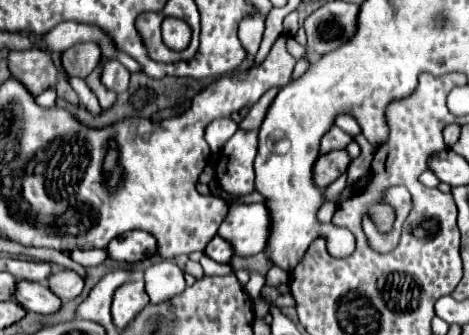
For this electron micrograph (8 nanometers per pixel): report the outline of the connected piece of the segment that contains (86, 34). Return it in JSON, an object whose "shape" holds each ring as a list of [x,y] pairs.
{"shape":[[[66,21],[56,25],[52,31],[48,31],[46,39],[42,41],[42,49],[52,49],[52,51],[66,51],[68,47],[80,43],[80,41],[94,41],[100,45],[102,53],[110,59],[116,59],[120,63],[124,63],[124,67],[128,67],[132,73],[140,71],[140,65],[126,55],[124,51],[118,51],[112,37],[108,37],[108,33],[104,33],[104,29],[96,27],[96,25],[88,25],[88,23],[76,23],[76,21]]]}

